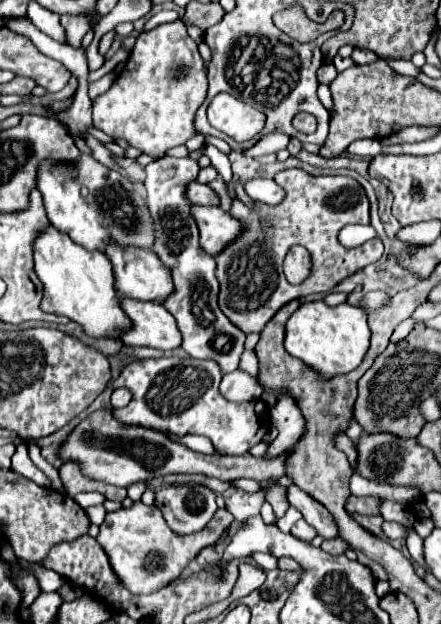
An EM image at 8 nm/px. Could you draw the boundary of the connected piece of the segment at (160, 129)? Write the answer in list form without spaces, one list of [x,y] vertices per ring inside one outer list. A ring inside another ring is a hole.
[[[180,21],[162,23],[138,35],[124,71],[112,89],[94,101],[94,127],[158,159],[164,151],[186,143],[196,133],[194,113],[206,99],[206,89],[198,45],[190,39],[186,25],[180,25]]]

